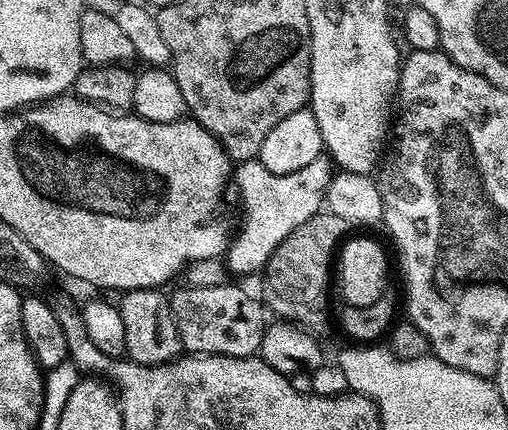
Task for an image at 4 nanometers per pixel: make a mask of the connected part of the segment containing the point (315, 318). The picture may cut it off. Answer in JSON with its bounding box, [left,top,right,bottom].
[262,211,350,339]

